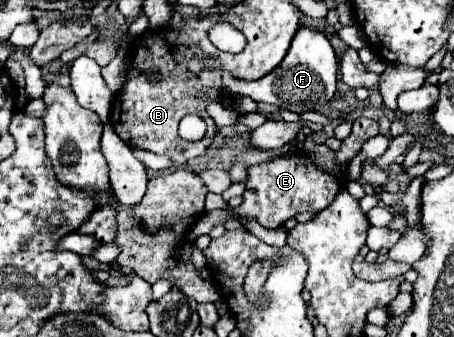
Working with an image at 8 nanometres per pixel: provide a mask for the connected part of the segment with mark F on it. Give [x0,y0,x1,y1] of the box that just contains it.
[223,21,337,113]

